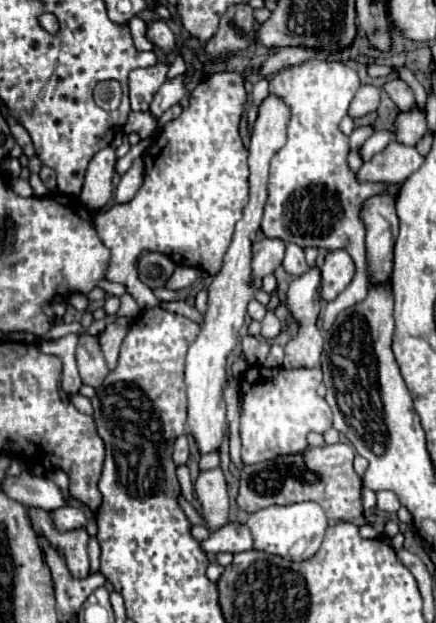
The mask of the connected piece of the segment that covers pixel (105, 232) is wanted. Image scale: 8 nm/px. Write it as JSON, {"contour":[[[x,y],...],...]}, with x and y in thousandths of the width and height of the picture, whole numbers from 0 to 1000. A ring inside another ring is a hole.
{"contour":[[[498,114],[498,117],[479,117],[461,127],[461,133],[438,146],[438,165],[429,175],[420,175],[420,181],[397,191],[392,197],[378,201],[378,207],[356,220],[346,239],[337,239],[328,246],[328,262],[333,262],[333,291],[323,297],[323,303],[314,307],[314,313],[305,316],[300,326],[287,326],[287,329],[259,329],[250,339],[232,339],[222,342],[218,348],[218,368],[232,380],[232,387],[245,393],[245,400],[255,403],[255,413],[250,413],[250,429],[245,429],[245,438],[241,438],[241,448],[250,451],[264,451],[264,454],[278,454],[291,461],[291,470],[300,470],[319,493],[323,496],[346,496],[356,490],[365,490],[365,483],[351,472],[349,465],[337,461],[314,441],[314,430],[310,419],[319,413],[323,403],[365,403],[365,406],[378,406],[388,413],[397,413],[401,425],[429,425],[429,429],[456,429],[466,435],[475,435],[479,441],[493,441],[502,438],[507,432],[507,422],[511,422],[511,409],[521,406],[521,396],[530,390],[530,380],[534,380],[534,368],[539,368],[539,358],[548,355],[553,342],[557,342],[557,329],[567,326],[567,239],[562,233],[553,230],[553,220],[548,220],[548,191],[553,191],[553,181],[557,181],[557,165],[562,165],[562,143],[557,143],[557,124],[548,117],[525,117],[525,114]]]}

